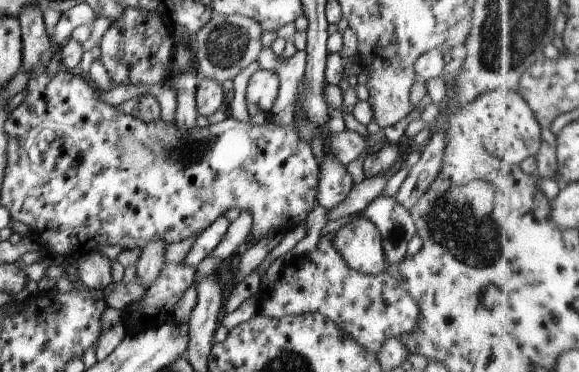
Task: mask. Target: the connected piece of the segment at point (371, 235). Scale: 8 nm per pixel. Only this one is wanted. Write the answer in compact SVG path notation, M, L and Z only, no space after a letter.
M364 216L350 218L348 224L336 230L332 246L356 272L375 275L387 268L380 234L376 226Z

